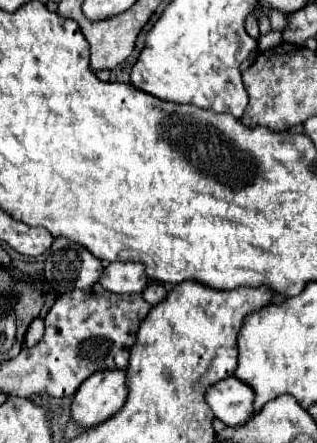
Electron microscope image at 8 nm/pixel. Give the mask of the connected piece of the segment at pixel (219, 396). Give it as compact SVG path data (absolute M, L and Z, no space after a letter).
M234 376L224 378L206 390L208 406L212 408L214 416L220 418L226 426L238 426L250 420L252 400L254 400L252 388L236 380Z

